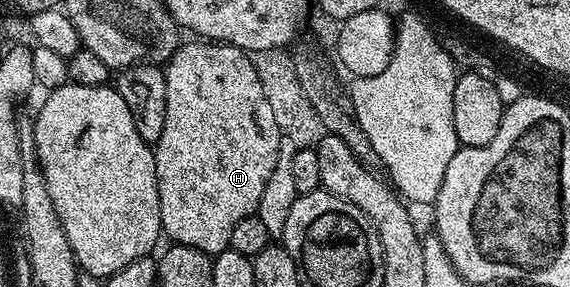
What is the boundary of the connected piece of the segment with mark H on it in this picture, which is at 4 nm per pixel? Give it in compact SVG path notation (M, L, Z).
M190 40L187 44L179 45L178 51L170 57L169 62L165 63L166 72L166 107L164 108L164 132L160 132L160 140L153 143L152 149L154 159L156 160L156 180L158 181L158 191L160 192L160 220L162 221L162 233L169 239L171 243L179 246L187 246L188 248L200 248L200 252L211 256L230 249L230 241L232 240L232 232L236 229L236 224L240 224L240 220L244 220L250 214L257 214L258 205L260 204L260 196L264 193L264 187L268 185L268 176L272 176L272 168L276 168L276 160L278 159L278 149L282 143L283 136L278 130L276 119L272 116L272 107L268 105L268 96L264 96L264 87L260 84L260 76L256 76L256 68L254 67L253 57L247 51L241 50L239 46L227 46L224 42L211 42L209 40Z

